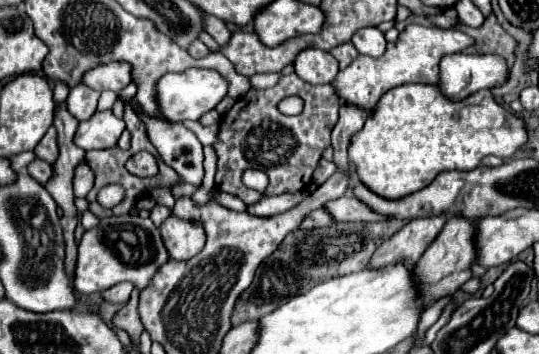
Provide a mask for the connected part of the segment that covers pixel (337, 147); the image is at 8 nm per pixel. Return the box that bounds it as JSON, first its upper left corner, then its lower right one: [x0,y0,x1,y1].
[332,103,370,173]

